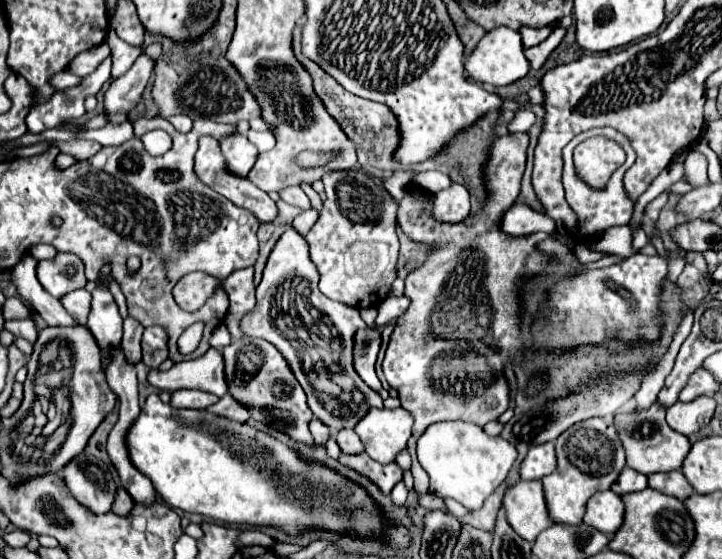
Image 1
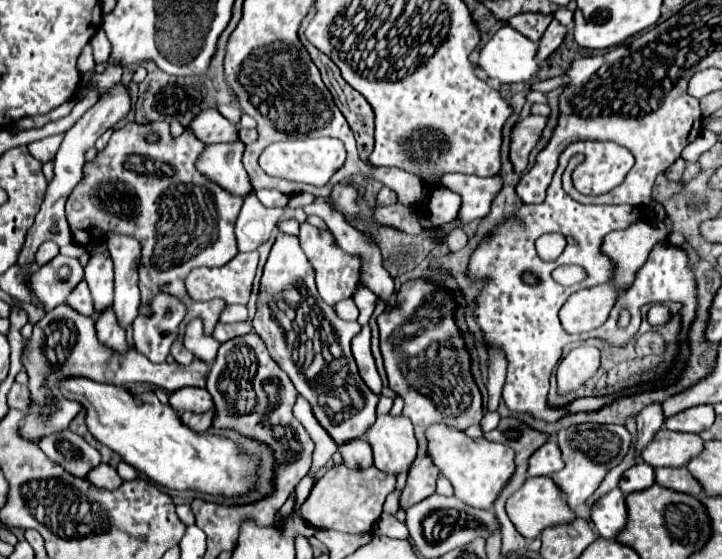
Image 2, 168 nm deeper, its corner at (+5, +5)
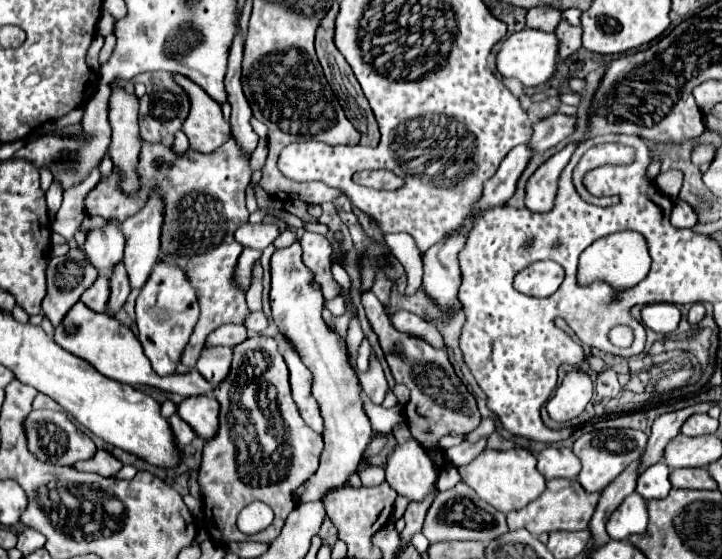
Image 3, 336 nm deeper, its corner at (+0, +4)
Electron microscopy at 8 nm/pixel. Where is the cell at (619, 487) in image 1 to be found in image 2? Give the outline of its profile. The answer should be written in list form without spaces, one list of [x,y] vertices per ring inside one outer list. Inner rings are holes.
[[[646,463],[626,469],[620,479],[620,489],[626,495],[634,493],[634,491],[644,491],[650,485],[654,485],[654,467],[646,465]]]

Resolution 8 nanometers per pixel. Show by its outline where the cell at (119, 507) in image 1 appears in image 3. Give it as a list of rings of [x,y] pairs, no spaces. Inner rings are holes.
[[[97,450],[97,454],[91,460],[75,464],[75,468],[81,472],[95,472],[105,478],[113,478],[121,470],[121,466],[123,464],[115,456],[111,456],[107,450]]]

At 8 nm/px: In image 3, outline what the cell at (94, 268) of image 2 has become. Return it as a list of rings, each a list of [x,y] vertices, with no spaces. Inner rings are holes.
[[[109,220],[103,228],[95,228],[87,234],[87,242],[83,246],[87,254],[87,262],[91,262],[99,274],[111,278],[111,270],[123,258],[125,238],[119,232],[119,222]]]

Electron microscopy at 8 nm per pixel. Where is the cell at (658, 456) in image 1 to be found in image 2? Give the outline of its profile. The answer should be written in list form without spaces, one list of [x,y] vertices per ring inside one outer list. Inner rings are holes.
[[[666,427],[658,431],[658,437],[646,447],[646,453],[642,453],[644,461],[648,465],[658,467],[684,467],[704,449],[704,439],[700,435],[684,435],[674,433]]]

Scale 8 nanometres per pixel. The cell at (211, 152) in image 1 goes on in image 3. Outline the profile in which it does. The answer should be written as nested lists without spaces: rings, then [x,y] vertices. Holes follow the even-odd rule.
[[[237,32],[233,46],[229,50],[229,70],[225,76],[225,90],[227,90],[227,100],[231,104],[229,124],[231,124],[233,138],[235,138],[235,142],[239,142],[241,150],[245,154],[249,154],[255,150],[259,136],[251,128],[249,120],[253,118],[253,114],[251,114],[249,102],[241,90],[241,58],[243,58],[243,38]]]

